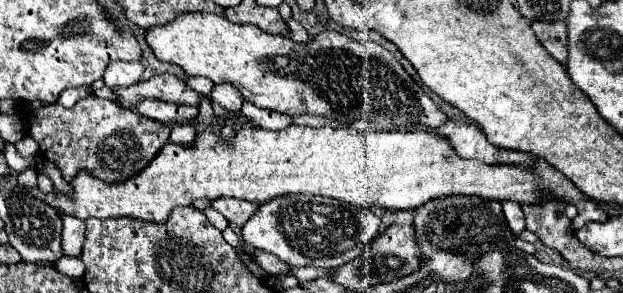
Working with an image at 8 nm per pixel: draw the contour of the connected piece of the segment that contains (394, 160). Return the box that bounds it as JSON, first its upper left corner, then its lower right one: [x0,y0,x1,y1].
[30,96,590,230]

